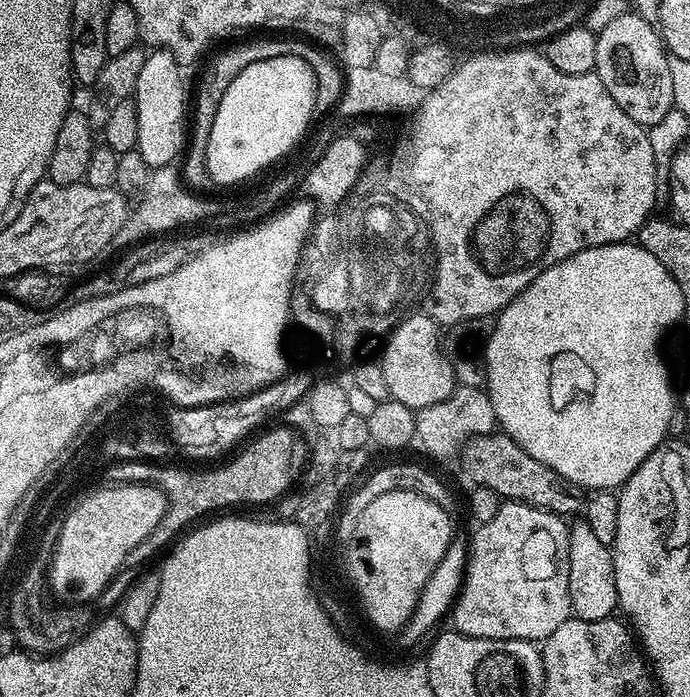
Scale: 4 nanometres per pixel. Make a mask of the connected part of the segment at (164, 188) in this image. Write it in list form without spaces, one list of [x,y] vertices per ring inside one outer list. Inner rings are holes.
[[[175,165],[153,169],[147,180],[146,190],[135,203],[122,230],[118,230],[118,234],[114,234],[114,238],[108,244],[107,251],[119,253],[124,250],[119,250],[119,248],[124,248],[127,244],[142,239],[143,236],[156,236],[159,232],[168,232],[171,228],[182,227],[183,224],[194,224],[223,212],[224,206],[220,201],[198,196],[200,195],[185,186],[181,173]]]

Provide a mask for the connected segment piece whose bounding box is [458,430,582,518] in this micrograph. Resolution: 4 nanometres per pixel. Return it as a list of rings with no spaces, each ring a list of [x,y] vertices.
[[[499,430],[469,440],[459,453],[458,460],[464,463],[464,472],[473,480],[473,485],[494,490],[505,501],[516,500],[519,504],[546,509],[565,518],[581,509],[582,500],[579,500],[576,496],[578,494],[567,480],[550,467],[543,466],[538,458],[530,458],[530,454],[526,454],[518,442]]]

